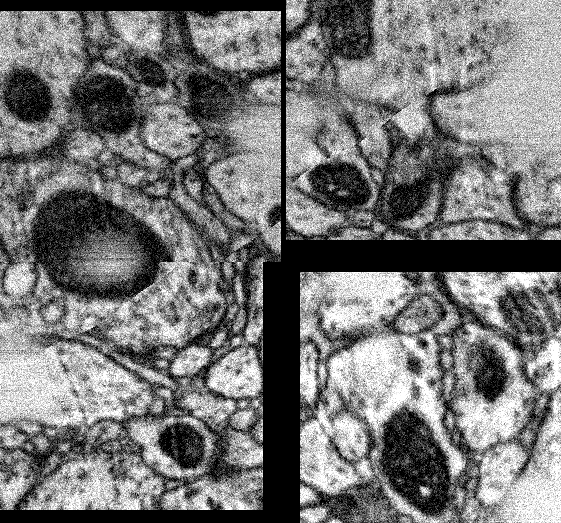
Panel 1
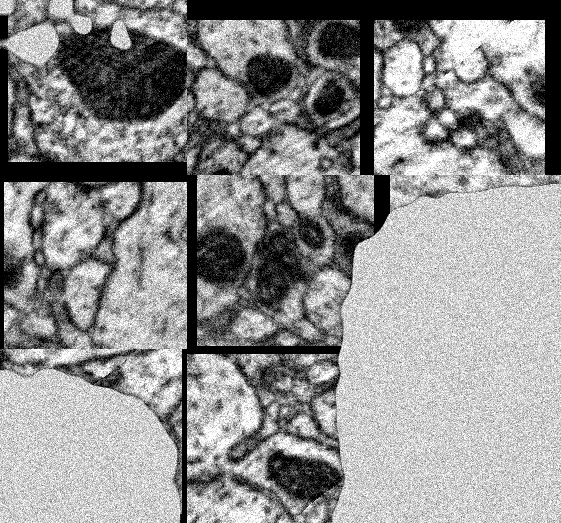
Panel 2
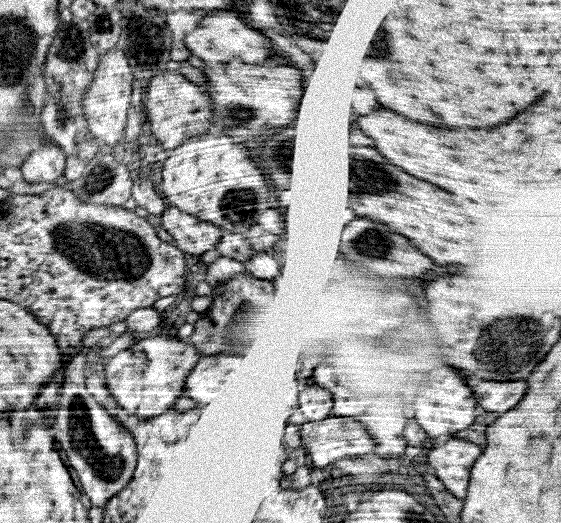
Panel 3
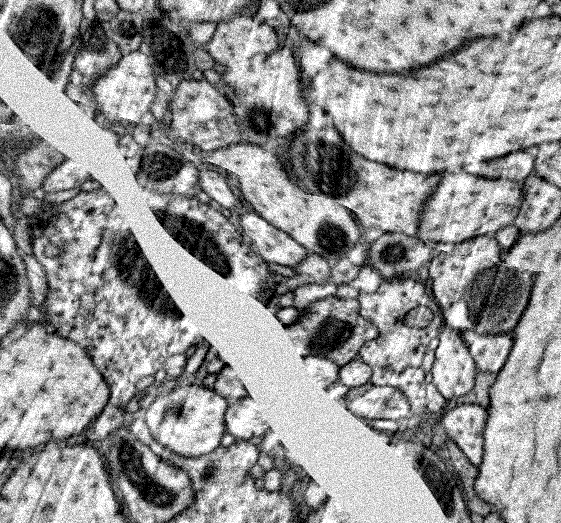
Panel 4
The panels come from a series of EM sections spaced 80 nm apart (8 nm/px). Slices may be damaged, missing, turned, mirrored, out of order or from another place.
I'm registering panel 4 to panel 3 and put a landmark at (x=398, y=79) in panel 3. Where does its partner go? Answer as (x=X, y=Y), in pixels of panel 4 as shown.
(x=348, y=26)

